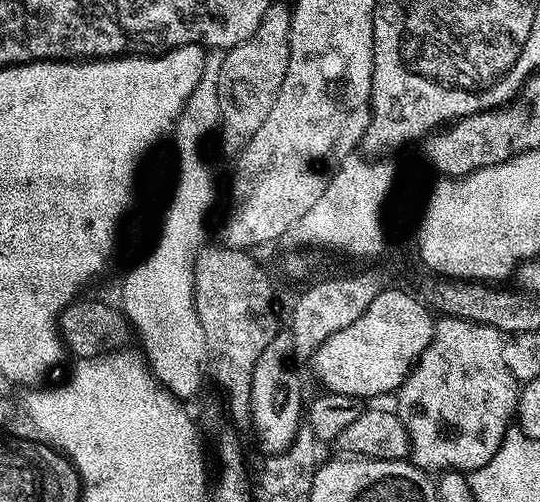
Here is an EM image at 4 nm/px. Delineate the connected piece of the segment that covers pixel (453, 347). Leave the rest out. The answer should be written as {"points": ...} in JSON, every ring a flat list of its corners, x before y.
{"points":[[451,315,434,324,432,341,396,392,396,414,408,433,409,458,427,473,469,473,488,463,518,410,520,384,504,365,503,332]]}

